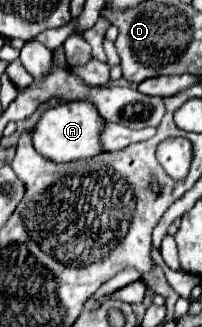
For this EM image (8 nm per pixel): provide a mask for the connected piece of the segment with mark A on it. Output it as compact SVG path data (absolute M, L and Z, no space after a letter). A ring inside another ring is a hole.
M71 101L63 105L55 105L43 113L33 131L33 145L43 157L51 157L57 163L77 161L85 157L95 157L103 151L101 133L105 127L105 119L99 115L91 101Z

